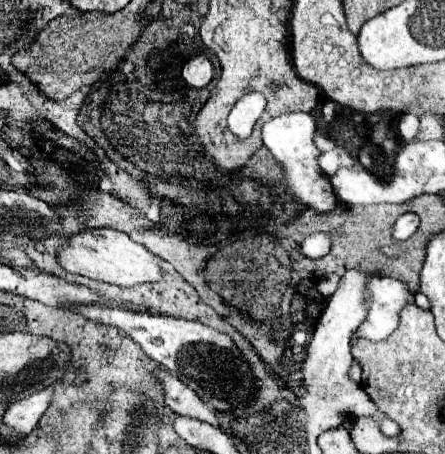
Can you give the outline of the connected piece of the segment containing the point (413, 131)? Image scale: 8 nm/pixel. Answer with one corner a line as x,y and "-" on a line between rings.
402,115
400,117
400,135
404,141
410,141
418,135
418,117
414,115

